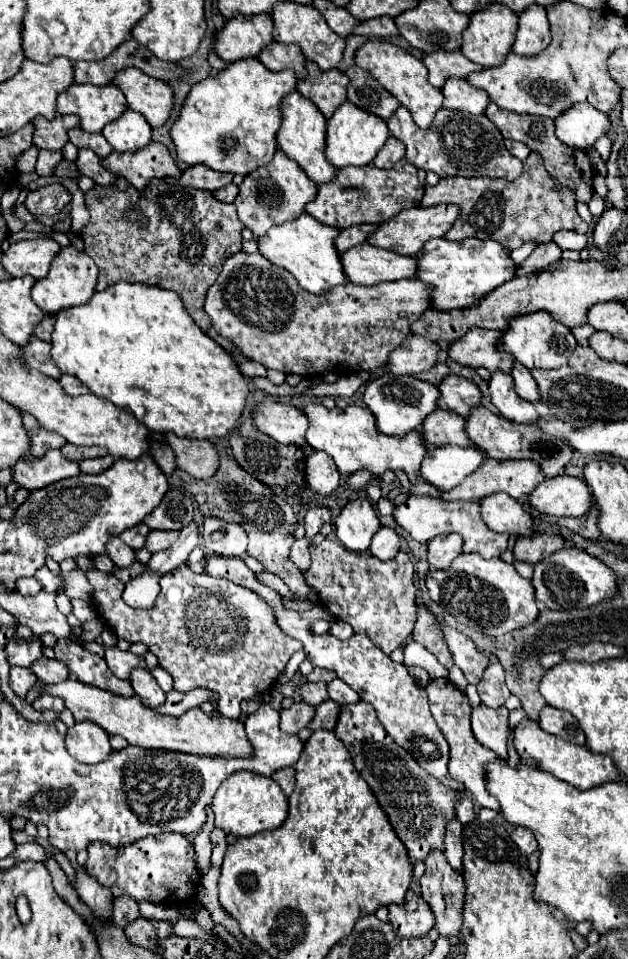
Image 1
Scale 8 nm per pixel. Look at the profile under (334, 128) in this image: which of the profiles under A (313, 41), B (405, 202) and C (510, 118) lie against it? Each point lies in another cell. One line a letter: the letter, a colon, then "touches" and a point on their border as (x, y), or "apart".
A: apart
B: touches (353, 165)
C: apart

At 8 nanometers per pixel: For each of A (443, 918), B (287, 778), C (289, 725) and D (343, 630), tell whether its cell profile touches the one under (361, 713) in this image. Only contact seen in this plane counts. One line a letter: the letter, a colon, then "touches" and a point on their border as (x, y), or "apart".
A: touches (431, 850)
B: apart
C: apart
D: apart

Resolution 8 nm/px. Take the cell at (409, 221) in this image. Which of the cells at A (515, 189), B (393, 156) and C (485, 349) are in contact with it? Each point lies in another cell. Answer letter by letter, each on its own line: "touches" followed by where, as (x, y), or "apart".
A: touches (446, 202)
B: apart
C: apart

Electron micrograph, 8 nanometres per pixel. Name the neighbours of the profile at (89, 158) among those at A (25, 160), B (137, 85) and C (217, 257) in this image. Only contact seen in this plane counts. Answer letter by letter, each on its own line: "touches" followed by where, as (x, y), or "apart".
A: apart
B: apart
C: touches (105, 185)

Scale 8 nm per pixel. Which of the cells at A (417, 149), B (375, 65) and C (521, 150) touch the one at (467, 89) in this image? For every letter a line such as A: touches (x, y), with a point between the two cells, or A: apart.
A: touches (462, 112)
B: touches (443, 97)
C: apart

